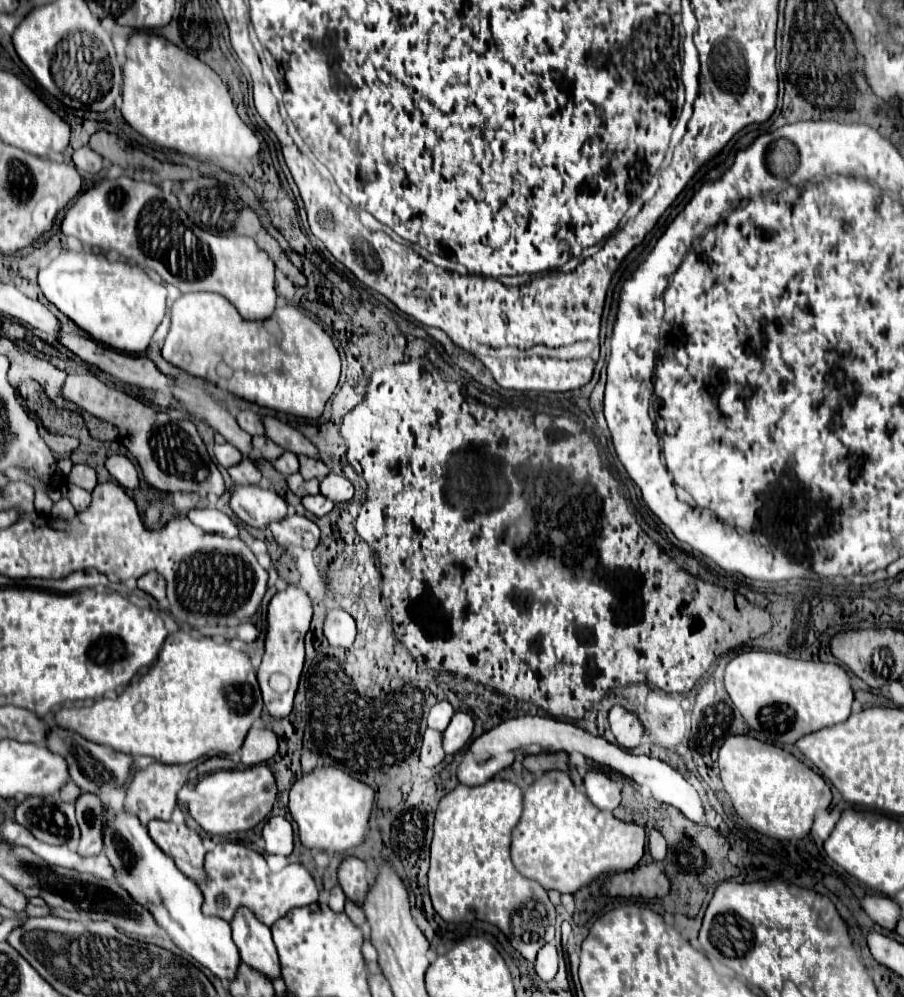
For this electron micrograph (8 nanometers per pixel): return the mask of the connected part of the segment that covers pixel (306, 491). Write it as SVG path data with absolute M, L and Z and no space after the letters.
M300 473L290 475L286 481L288 481L288 489L290 489L294 495L298 495L298 497L304 497L304 495L316 495L316 493L318 493L318 485L320 485L316 479L310 479L310 481L302 479Z

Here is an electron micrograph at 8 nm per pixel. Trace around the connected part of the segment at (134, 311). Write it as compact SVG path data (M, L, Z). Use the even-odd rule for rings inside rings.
M90 249L82 251L64 251L48 267L38 271L38 285L44 297L56 305L66 317L70 317L80 329L84 329L92 339L122 351L122 353L144 353L150 337L164 319L166 313L166 289L160 283L154 283L140 267L128 263L110 263L102 253L92 253Z

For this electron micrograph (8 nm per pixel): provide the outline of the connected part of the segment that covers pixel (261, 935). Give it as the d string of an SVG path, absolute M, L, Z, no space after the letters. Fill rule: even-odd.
M238 909L232 921L232 937L240 951L240 959L270 981L280 977L280 961L270 935L270 929L248 909Z

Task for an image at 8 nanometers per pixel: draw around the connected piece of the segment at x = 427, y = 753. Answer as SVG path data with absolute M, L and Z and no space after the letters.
M426 729L424 741L420 747L420 763L426 767L434 767L444 759L442 749L442 733L436 729Z

